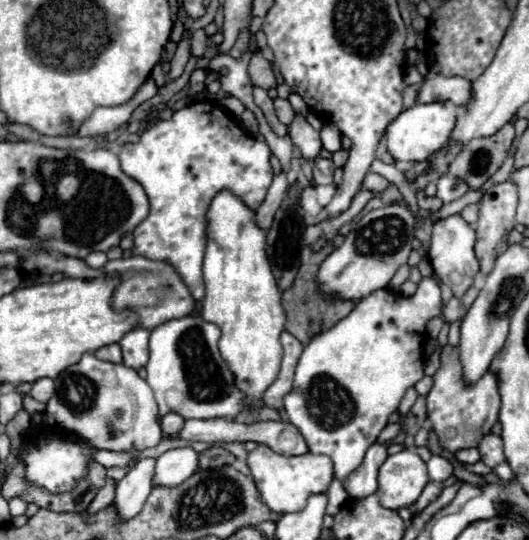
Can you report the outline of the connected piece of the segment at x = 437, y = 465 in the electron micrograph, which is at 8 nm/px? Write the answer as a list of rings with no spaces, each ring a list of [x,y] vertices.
[[[432,455],[428,461],[428,475],[432,481],[446,481],[452,475],[452,463],[440,455]]]

